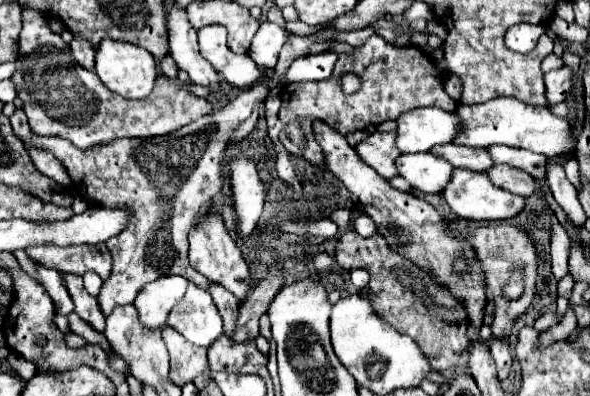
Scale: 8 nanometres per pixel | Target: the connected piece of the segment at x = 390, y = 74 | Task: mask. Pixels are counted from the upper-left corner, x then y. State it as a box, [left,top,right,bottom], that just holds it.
[280,36,458,169]

